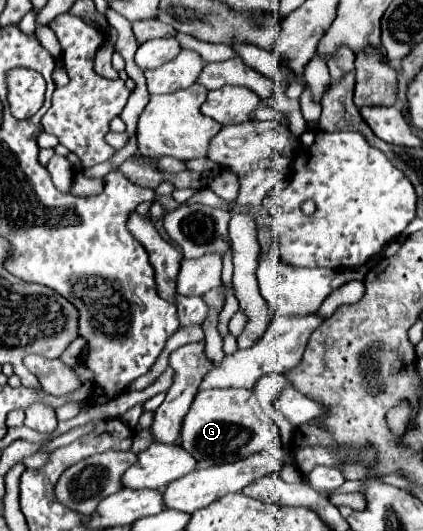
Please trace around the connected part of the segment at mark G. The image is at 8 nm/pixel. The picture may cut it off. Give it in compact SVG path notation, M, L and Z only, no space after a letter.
M209 389L199 391L181 425L181 447L195 457L201 467L219 463L235 463L253 453L275 449L281 445L279 429L273 421L261 421L247 405L247 389Z

